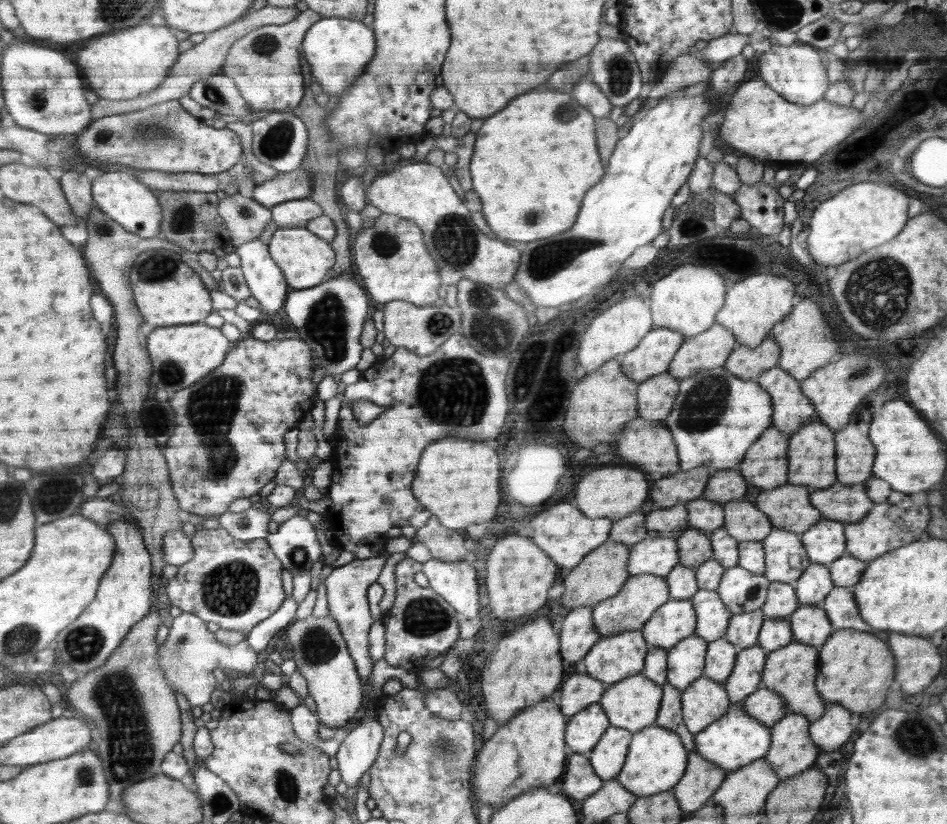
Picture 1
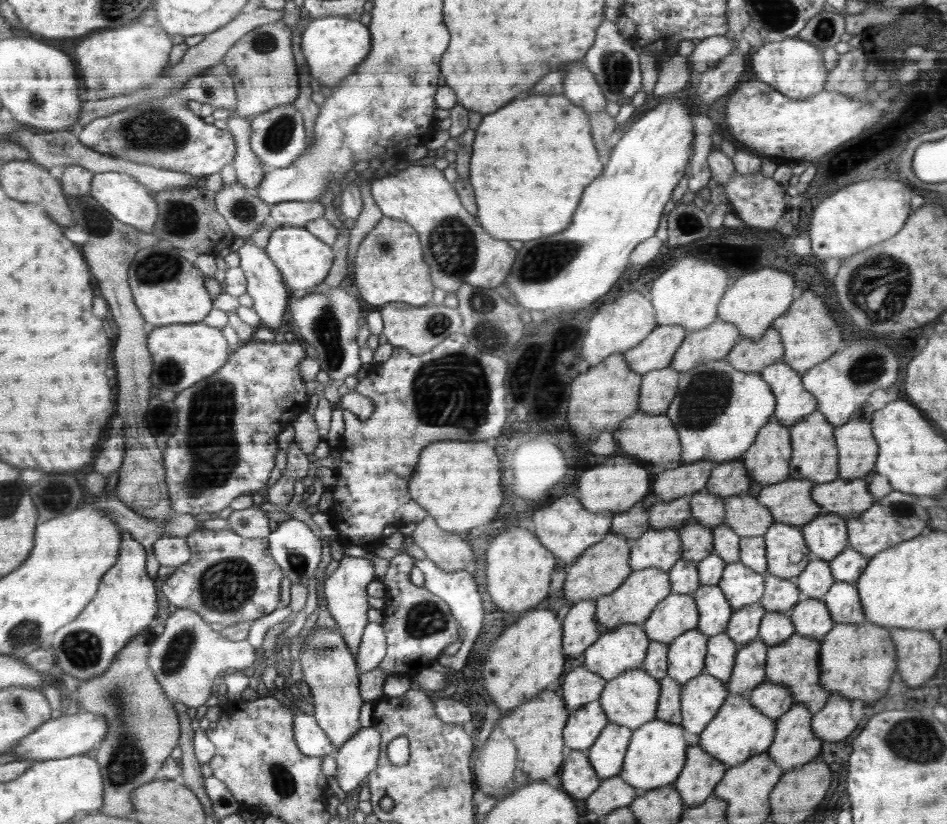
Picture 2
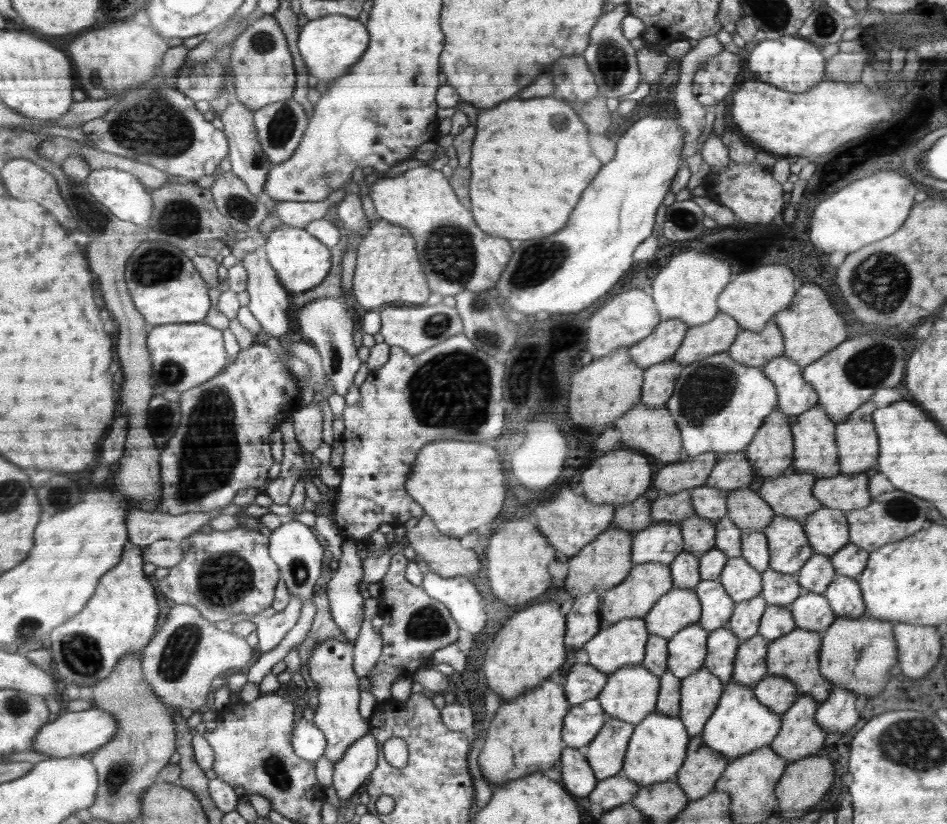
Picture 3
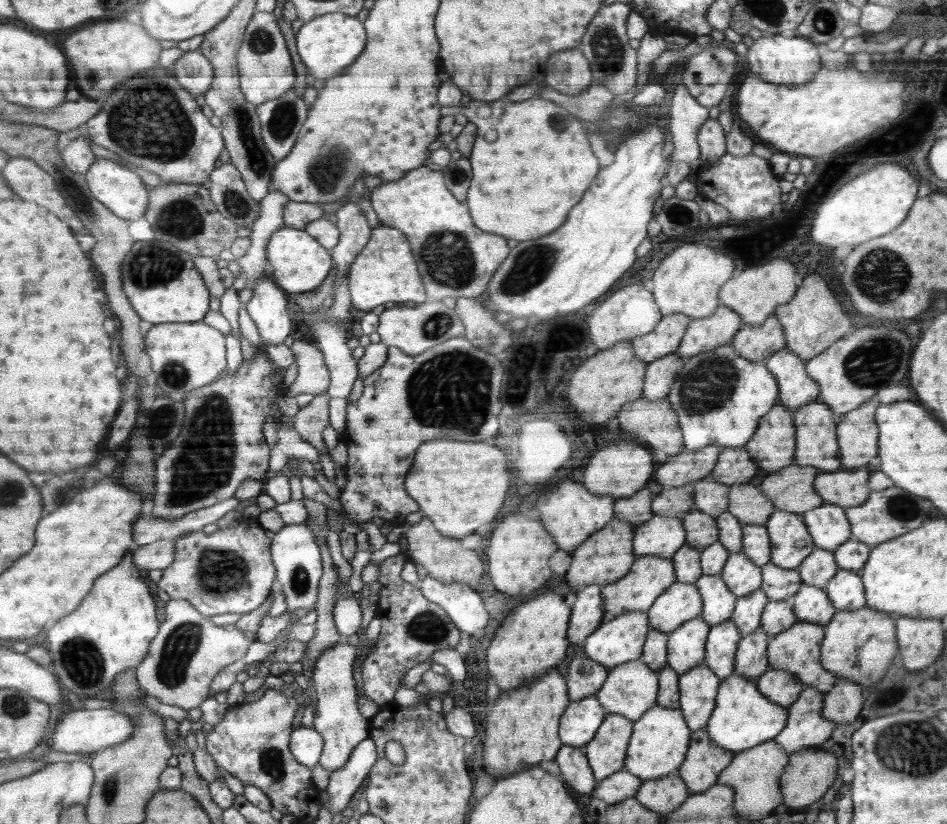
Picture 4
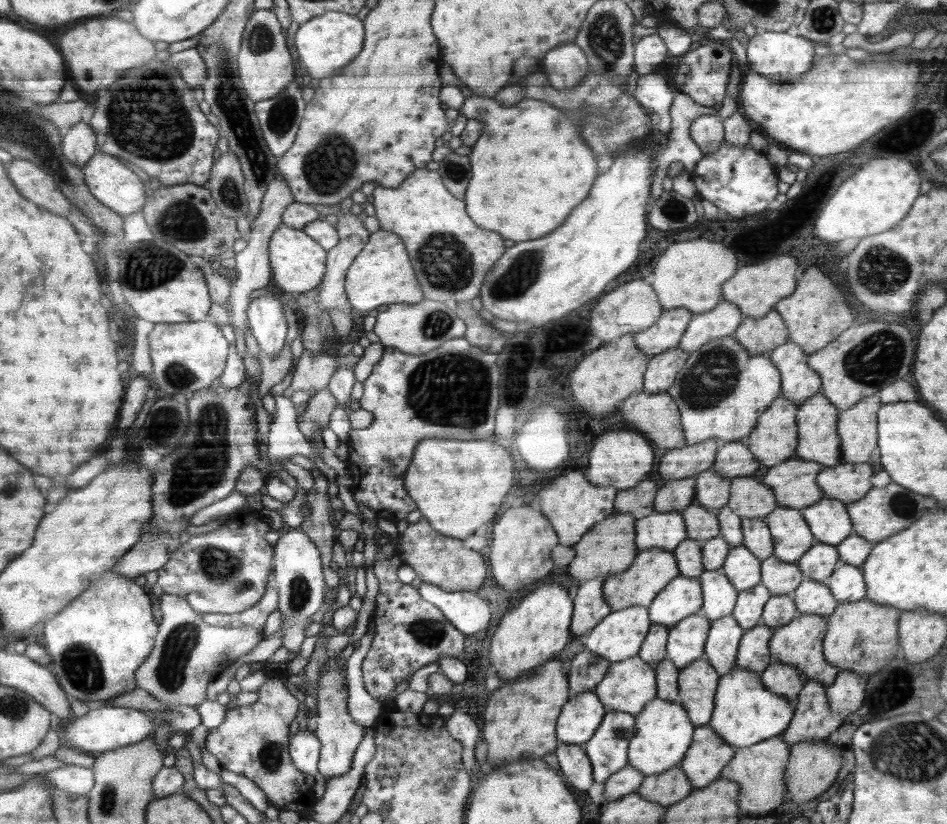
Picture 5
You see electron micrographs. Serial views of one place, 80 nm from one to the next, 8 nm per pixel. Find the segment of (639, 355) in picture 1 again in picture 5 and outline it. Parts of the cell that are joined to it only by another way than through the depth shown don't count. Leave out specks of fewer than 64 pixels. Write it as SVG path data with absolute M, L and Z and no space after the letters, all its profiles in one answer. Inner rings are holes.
M684 306L663 311L654 326L634 334L635 343L649 358L676 348L693 318L694 315Z

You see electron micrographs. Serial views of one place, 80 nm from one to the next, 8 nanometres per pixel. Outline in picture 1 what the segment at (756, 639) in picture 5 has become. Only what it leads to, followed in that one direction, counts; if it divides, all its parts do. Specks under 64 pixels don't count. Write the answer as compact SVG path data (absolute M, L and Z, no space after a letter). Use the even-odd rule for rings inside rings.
M759 644L738 650L738 659L731 677L722 686L727 690L731 703L744 701L762 686L763 671L767 666L767 654Z

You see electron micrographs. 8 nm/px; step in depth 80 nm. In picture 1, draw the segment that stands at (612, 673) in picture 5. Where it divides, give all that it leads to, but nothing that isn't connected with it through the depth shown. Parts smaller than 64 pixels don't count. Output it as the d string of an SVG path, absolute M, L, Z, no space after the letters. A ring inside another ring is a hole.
M638 674L624 679L620 683L607 686L599 703L602 705L604 713L607 714L608 720L611 720L612 726L626 728L635 734L656 723L662 697L662 685Z

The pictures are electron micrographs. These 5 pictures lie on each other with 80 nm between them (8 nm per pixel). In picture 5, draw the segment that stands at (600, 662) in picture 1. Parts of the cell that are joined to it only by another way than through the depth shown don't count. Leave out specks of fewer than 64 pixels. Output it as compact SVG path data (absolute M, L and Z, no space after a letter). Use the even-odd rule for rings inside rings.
M631 606L611 612L583 638L585 650L604 657L610 664L632 659L638 655L651 623L650 609L646 606Z

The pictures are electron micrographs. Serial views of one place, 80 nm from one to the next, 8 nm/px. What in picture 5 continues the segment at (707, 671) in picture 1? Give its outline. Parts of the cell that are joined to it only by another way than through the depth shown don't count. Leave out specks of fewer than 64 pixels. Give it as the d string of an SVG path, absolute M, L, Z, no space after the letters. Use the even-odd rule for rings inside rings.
M725 616L711 623L710 634L704 646L704 658L715 666L716 673L723 678L738 664L739 646L746 630L734 616Z

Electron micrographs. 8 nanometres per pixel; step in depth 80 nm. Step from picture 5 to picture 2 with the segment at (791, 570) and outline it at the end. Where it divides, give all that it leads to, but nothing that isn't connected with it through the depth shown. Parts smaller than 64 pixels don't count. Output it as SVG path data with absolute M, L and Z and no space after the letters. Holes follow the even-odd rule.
M765 573L766 590L760 602L767 612L789 613L791 608L802 598L796 579L780 578Z

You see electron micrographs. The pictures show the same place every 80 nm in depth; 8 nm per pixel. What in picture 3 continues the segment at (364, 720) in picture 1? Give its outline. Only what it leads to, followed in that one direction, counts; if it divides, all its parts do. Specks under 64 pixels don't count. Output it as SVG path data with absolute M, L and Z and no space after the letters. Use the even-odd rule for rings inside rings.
M372 732L361 736L347 748L342 759L334 763L333 784L340 800L348 800L376 768L378 743Z

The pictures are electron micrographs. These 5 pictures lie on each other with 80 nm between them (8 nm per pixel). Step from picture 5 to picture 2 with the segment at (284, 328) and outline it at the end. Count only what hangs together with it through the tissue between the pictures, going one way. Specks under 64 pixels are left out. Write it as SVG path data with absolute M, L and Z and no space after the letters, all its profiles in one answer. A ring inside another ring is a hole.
M245 243L237 253L240 257L239 267L244 271L247 280L247 293L253 300L254 312L258 314L262 326L276 330L282 324L282 314L286 312L286 306L289 306L288 290L282 273L275 265L275 261L268 256L267 251L258 248L256 244Z

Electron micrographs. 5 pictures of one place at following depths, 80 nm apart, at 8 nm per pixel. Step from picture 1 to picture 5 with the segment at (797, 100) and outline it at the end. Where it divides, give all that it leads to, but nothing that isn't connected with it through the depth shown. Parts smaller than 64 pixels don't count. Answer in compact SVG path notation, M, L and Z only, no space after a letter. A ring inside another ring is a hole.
M794 31L756 33L745 47L753 72L779 81L798 80L811 70L815 60L814 44Z

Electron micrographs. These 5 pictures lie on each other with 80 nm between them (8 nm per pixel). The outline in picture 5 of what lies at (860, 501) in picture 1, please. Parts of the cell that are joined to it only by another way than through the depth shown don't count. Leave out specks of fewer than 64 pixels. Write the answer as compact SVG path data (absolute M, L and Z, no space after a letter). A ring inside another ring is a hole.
M850 462L834 467L824 467L819 472L818 485L824 496L842 500L844 503L856 502L864 498L874 486L874 470L868 464Z

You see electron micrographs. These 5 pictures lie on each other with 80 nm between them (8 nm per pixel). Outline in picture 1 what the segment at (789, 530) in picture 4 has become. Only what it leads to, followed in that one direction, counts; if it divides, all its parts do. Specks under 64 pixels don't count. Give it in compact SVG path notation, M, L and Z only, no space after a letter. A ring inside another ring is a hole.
M774 527L761 543L765 550L763 575L771 582L794 585L812 563L803 547L802 537L795 532Z

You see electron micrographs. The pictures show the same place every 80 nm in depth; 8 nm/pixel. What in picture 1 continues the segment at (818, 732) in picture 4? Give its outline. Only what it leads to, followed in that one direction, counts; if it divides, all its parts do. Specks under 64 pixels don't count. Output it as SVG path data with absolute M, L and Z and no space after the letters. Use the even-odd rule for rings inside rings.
M800 713L786 714L777 725L771 728L771 746L764 758L778 772L779 779L786 780L814 765L819 758L820 748L816 746L809 735L811 722Z

